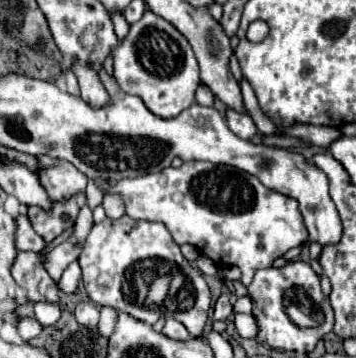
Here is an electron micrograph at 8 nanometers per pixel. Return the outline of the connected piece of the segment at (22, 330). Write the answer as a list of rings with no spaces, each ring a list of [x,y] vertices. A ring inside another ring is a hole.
[[[19,318],[19,320],[17,320],[17,332],[19,332],[19,336],[21,336],[25,342],[33,340],[35,336],[39,336],[41,330],[43,330],[43,326],[41,326],[35,318]]]

